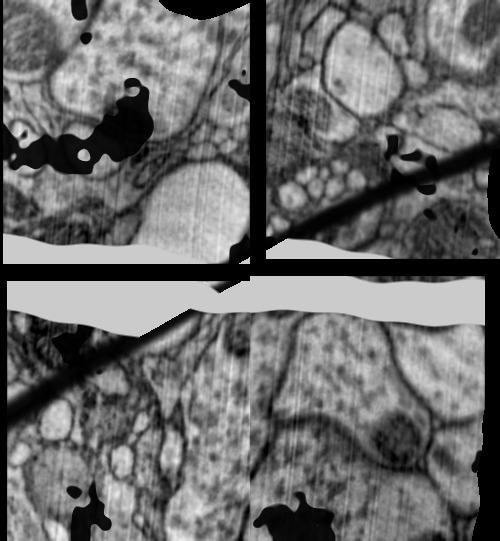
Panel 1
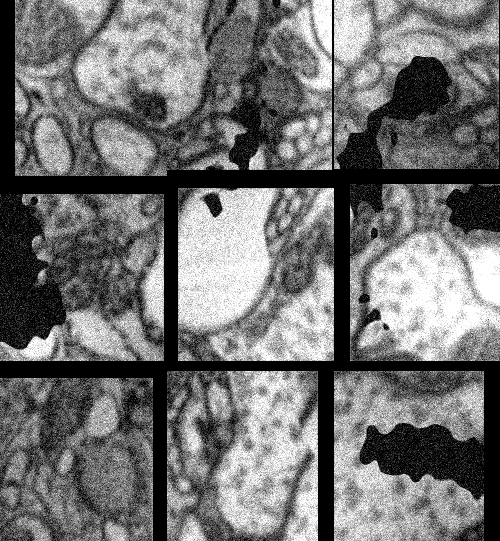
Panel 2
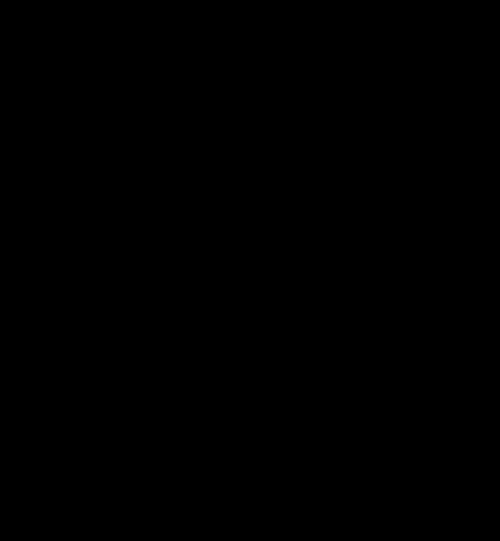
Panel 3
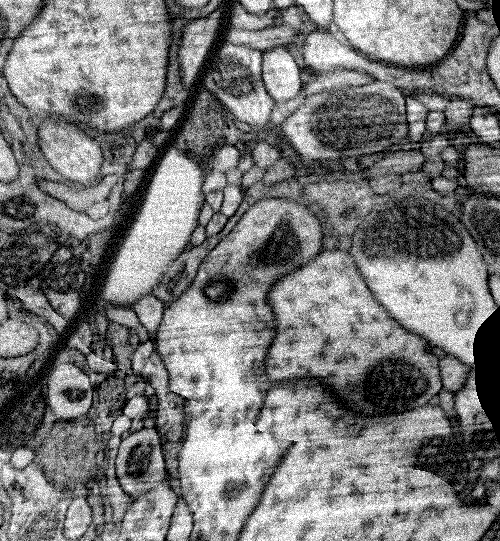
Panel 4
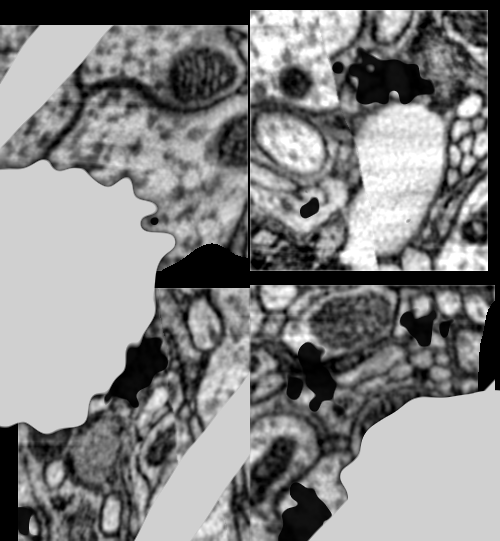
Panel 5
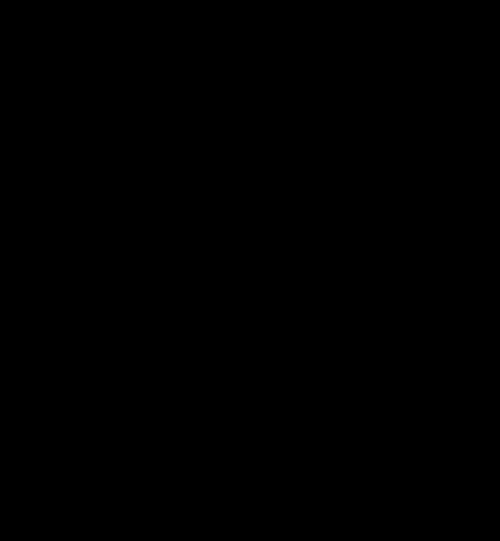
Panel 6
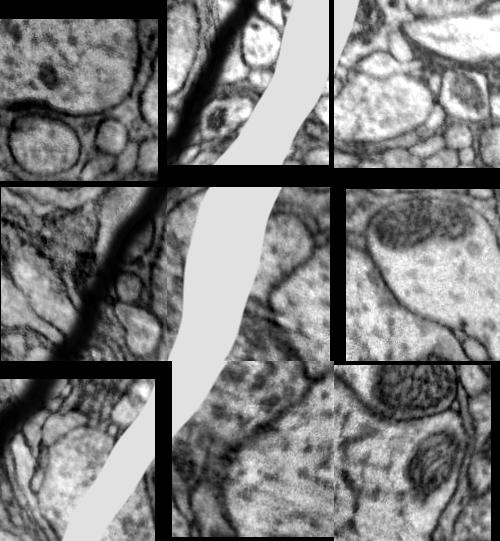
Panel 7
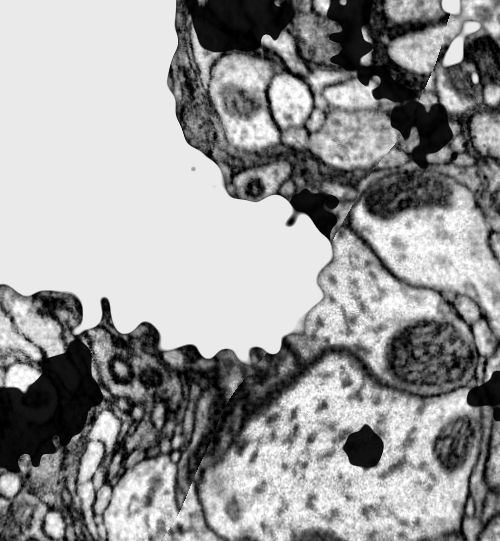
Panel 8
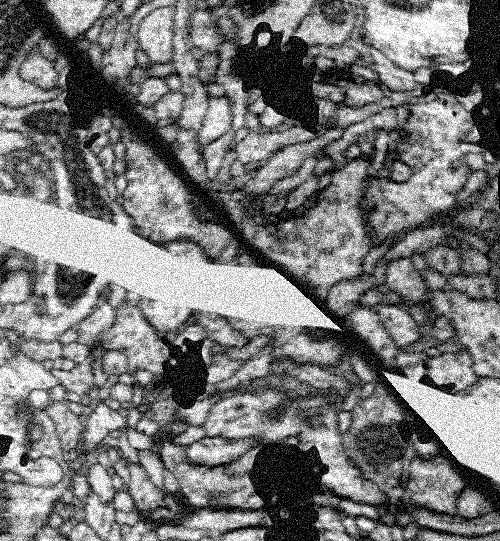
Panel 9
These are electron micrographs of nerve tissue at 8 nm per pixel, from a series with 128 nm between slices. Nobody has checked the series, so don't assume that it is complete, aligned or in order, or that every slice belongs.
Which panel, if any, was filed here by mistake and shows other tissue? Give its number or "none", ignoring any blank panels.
9

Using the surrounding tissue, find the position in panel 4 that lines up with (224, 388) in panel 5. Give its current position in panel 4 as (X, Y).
(207, 456)

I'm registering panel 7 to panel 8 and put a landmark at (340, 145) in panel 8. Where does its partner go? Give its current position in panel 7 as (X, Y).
(353, 118)

